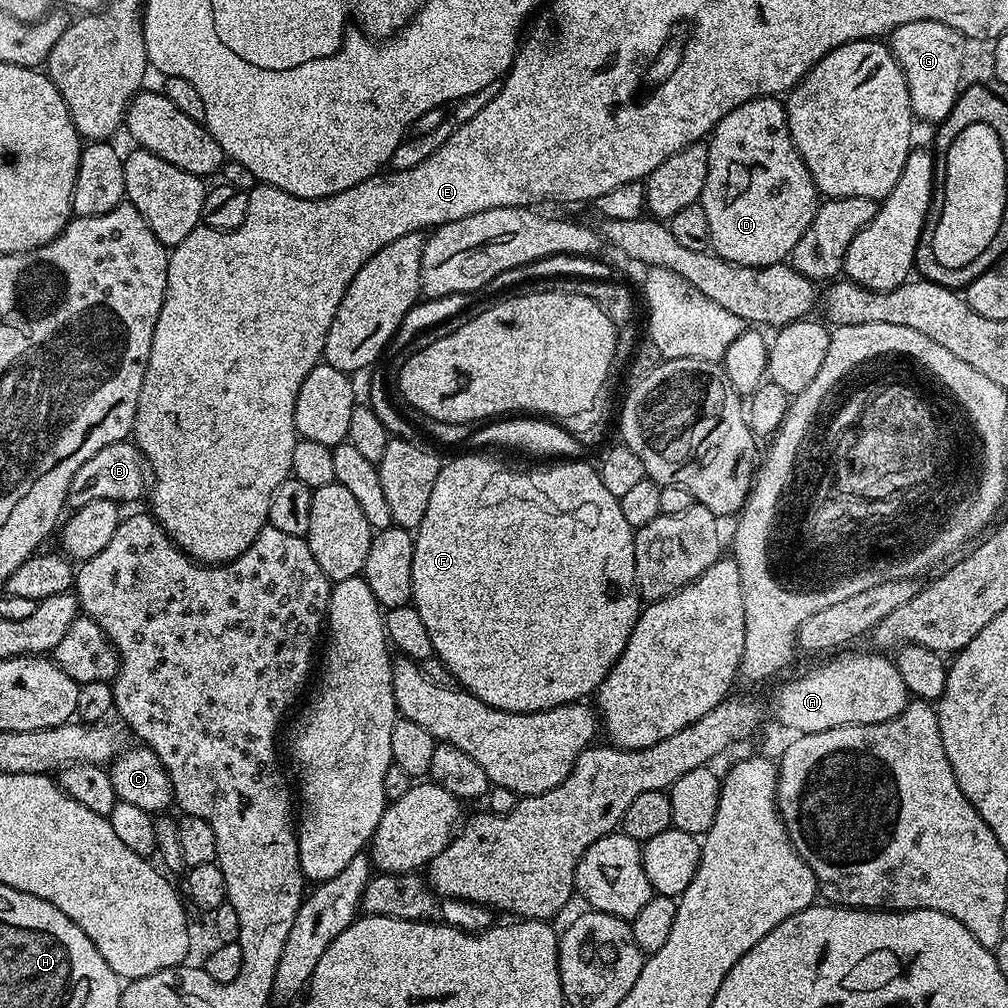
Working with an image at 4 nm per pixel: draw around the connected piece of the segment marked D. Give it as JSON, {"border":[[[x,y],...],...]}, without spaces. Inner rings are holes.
{"border":[[[759,96],[730,110],[730,114],[726,114],[726,118],[719,120],[712,129],[706,145],[709,170],[698,203],[706,210],[706,222],[710,222],[711,251],[726,262],[751,268],[765,268],[787,261],[794,246],[798,246],[798,238],[806,234],[814,218],[818,193],[806,162],[790,138],[785,105],[771,96]]]}

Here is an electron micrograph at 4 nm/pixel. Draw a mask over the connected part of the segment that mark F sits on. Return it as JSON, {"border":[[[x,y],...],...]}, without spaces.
{"border":[[[473,451],[466,453],[465,456],[456,456],[453,460],[445,459],[441,463],[438,482],[434,482],[434,490],[430,494],[430,502],[426,506],[426,518],[422,518],[419,528],[415,529],[414,532],[416,542],[414,546],[414,586],[412,587],[410,603],[413,608],[418,610],[418,614],[422,614],[422,622],[430,633],[433,653],[450,669],[455,683],[463,691],[472,693],[473,696],[477,696],[482,702],[486,702],[492,708],[497,708],[503,712],[541,712],[554,706],[575,704],[583,701],[595,693],[596,689],[600,687],[600,683],[606,678],[608,671],[618,662],[622,650],[626,650],[626,642],[630,638],[630,634],[634,630],[634,626],[638,622],[642,611],[642,597],[636,590],[636,563],[634,562],[636,537],[634,529],[630,526],[630,522],[626,522],[626,517],[622,514],[622,506],[617,496],[610,494],[610,490],[606,490],[606,486],[602,486],[602,478],[599,471],[593,465],[591,468],[588,464],[579,464],[581,462],[579,459],[568,458],[563,462],[549,463],[547,465],[549,468],[515,468],[514,465],[507,464],[506,461],[499,460],[496,456],[487,456],[489,454],[487,451]]]}

